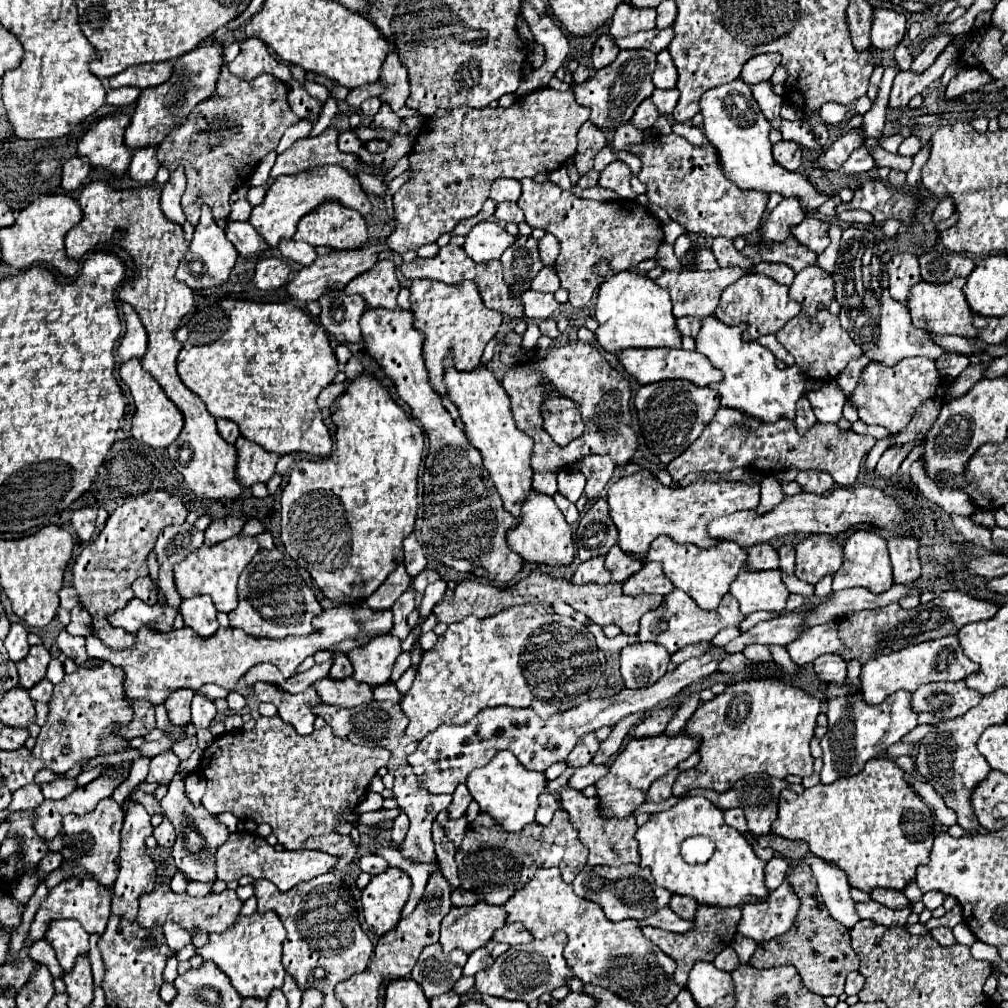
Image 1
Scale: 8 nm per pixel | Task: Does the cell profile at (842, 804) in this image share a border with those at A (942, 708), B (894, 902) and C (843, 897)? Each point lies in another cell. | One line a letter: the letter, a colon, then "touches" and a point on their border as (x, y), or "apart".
A: apart
B: touches (885, 888)
C: touches (834, 862)

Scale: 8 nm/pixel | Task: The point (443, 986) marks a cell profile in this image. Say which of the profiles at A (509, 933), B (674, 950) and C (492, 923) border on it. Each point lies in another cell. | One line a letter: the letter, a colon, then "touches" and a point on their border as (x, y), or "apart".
A: apart
B: apart
C: touches (452, 950)

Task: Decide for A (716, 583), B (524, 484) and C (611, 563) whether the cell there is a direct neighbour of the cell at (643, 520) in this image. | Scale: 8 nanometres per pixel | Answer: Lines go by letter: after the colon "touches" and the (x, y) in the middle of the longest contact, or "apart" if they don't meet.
A: touches (678, 542)
B: apart
C: touches (628, 553)

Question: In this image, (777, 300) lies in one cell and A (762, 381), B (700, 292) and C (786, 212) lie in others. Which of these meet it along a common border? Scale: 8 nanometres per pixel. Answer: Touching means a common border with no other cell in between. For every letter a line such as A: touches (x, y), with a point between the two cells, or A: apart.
A: touches (735, 325)
B: touches (724, 290)
C: apart

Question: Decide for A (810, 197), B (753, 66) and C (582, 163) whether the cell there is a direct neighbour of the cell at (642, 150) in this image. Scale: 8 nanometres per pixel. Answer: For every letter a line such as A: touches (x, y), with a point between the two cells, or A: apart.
A: touches (728, 175)
B: apart
C: apart

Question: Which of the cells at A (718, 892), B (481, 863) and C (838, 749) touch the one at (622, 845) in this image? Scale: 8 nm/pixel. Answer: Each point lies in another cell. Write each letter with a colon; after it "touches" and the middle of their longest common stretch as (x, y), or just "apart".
A: touches (637, 844)
B: touches (576, 832)
C: apart

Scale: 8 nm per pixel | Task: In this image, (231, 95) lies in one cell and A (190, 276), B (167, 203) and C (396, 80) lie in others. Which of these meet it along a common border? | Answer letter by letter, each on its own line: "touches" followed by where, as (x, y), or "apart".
A: touches (210, 210)
B: touches (183, 192)
C: apart

